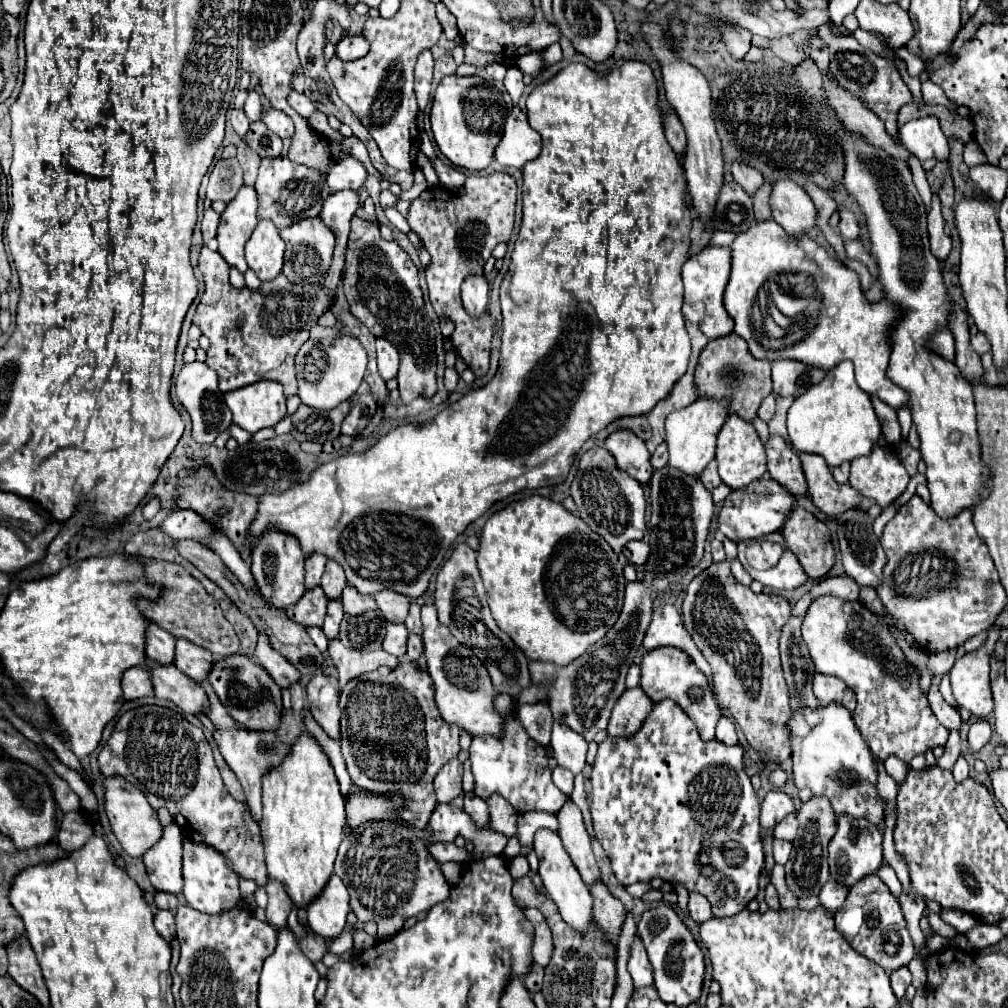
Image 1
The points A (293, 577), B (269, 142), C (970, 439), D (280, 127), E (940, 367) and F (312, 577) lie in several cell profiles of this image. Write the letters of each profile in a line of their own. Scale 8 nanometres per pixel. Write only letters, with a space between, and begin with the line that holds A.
A
B
C E
D
F

